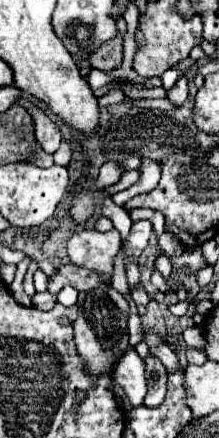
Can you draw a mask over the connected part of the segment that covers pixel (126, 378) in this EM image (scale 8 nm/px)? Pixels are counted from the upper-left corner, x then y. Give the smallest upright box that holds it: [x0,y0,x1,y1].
[112,350,146,402]

